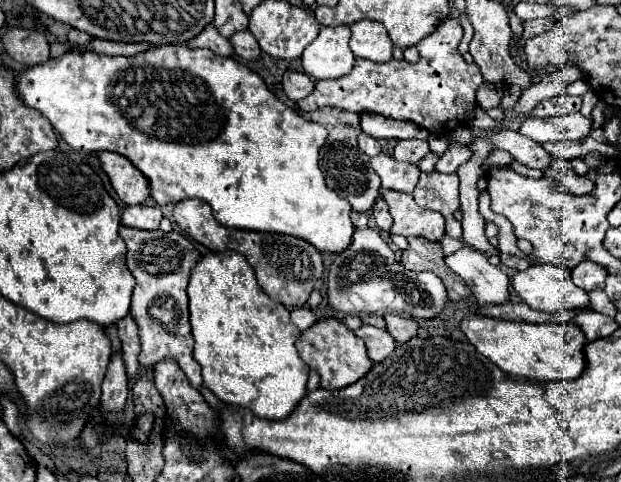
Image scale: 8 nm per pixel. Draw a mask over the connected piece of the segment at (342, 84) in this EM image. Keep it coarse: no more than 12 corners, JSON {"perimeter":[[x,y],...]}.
{"perimeter":[[448,17],[418,63],[356,59],[300,99],[412,121],[434,135],[466,123],[480,69]]}

